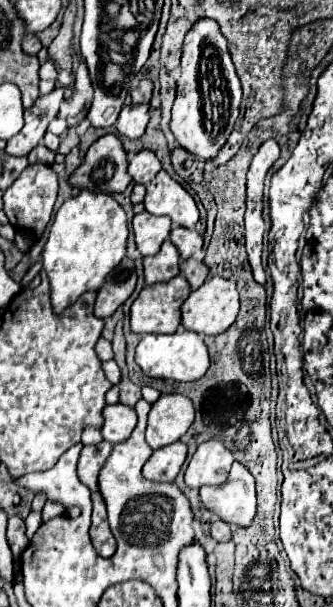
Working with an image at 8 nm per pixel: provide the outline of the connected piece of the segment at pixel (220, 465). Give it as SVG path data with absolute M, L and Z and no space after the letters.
M205 441L197 447L193 459L189 461L185 483L191 489L199 489L203 485L223 485L227 481L231 463L233 455L221 441Z

